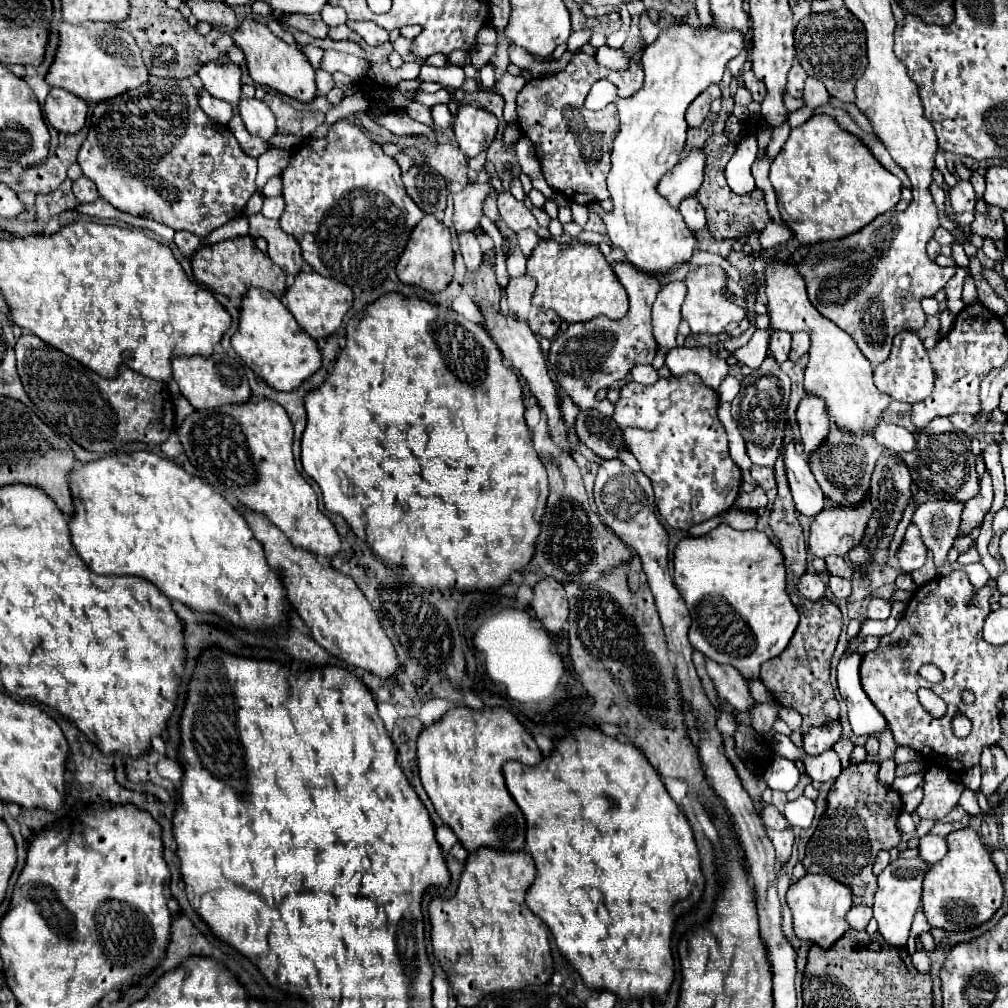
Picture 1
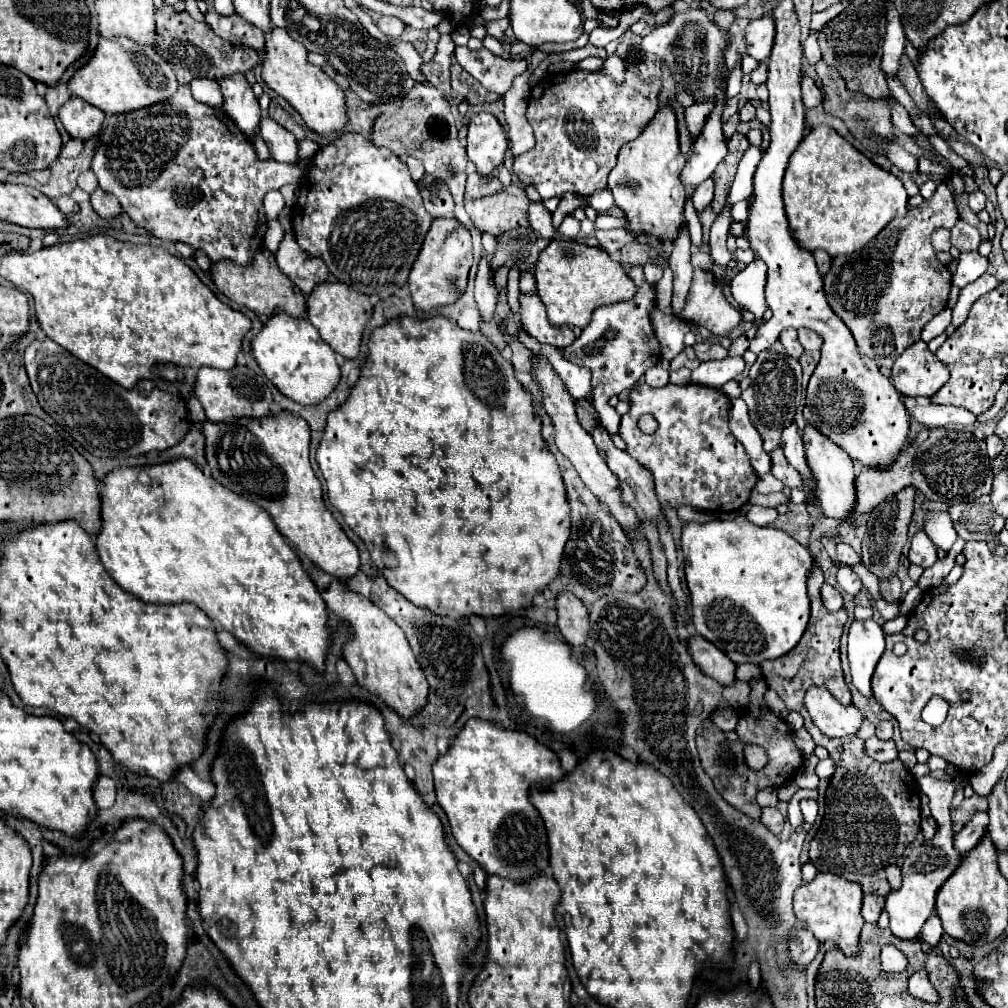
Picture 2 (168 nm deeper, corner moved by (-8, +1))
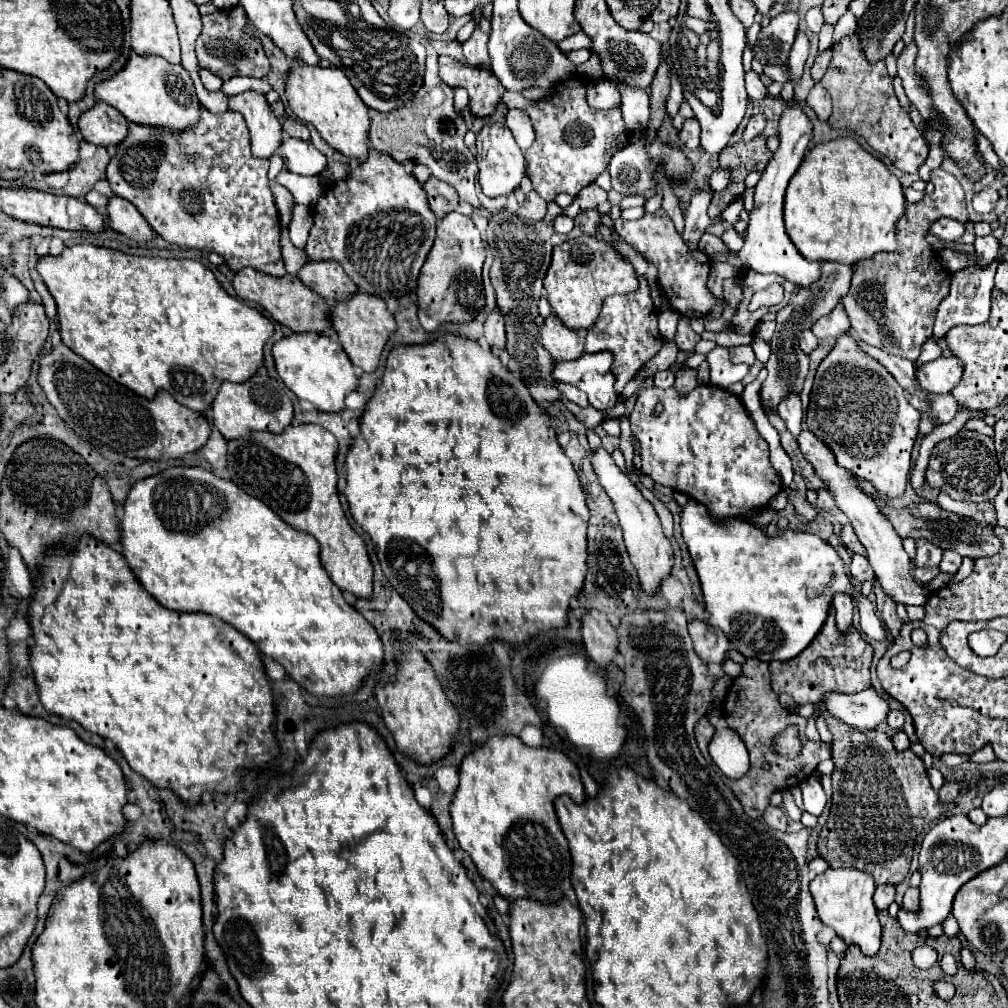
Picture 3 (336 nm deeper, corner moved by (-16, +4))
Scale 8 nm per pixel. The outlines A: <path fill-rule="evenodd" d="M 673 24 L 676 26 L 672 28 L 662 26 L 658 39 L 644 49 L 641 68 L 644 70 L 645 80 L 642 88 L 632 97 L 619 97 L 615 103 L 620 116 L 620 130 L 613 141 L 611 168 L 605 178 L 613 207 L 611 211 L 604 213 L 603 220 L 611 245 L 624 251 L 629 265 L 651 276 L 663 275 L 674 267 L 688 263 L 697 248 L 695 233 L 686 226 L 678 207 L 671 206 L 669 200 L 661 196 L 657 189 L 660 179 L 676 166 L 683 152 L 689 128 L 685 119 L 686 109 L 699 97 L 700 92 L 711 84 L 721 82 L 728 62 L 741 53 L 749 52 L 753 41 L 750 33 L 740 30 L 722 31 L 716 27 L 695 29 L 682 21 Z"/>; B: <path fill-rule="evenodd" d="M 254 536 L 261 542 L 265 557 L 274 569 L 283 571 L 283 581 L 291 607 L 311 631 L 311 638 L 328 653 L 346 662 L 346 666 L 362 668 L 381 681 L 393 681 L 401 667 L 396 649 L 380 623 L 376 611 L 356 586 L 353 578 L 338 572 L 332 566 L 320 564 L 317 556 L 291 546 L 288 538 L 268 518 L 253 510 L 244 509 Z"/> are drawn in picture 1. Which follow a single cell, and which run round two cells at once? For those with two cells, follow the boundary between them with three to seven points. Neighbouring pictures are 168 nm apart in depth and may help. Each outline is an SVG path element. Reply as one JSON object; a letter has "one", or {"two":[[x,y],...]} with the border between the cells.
{"A":"one","B":"one"}

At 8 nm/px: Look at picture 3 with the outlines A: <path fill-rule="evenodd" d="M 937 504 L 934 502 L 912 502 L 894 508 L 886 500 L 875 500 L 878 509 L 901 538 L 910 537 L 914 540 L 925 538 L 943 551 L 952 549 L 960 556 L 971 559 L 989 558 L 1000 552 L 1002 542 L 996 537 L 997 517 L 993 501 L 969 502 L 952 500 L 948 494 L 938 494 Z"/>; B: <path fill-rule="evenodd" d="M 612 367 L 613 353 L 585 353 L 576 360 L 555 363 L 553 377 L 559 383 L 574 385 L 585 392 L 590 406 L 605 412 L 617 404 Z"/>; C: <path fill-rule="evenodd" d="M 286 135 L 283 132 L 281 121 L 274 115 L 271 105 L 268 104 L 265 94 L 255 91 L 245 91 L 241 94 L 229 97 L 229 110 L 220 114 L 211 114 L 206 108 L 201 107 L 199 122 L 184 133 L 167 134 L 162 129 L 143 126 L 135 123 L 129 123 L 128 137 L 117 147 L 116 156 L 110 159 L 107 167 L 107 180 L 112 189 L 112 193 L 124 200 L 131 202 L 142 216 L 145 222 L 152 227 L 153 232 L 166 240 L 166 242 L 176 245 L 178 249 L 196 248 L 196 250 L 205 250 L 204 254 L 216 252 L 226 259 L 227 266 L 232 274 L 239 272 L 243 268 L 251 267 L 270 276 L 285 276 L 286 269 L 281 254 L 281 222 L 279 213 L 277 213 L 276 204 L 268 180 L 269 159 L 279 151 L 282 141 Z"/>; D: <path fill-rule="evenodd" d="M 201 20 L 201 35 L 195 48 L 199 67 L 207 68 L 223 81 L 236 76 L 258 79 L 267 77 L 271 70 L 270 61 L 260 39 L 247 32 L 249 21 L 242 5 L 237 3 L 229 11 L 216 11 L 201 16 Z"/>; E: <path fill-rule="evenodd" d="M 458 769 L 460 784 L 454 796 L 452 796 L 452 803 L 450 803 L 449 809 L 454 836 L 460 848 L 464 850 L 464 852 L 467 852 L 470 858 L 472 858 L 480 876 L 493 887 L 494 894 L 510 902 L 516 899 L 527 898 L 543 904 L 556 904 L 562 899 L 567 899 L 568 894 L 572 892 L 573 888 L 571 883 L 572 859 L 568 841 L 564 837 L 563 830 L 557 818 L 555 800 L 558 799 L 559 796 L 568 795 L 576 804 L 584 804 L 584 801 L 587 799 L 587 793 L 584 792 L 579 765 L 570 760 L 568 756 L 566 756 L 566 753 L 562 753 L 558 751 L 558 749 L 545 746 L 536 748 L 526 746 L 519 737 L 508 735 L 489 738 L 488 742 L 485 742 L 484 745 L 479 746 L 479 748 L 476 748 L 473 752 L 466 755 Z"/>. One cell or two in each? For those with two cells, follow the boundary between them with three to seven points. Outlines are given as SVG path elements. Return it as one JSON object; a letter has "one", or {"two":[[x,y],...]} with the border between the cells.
{"A":{"two":[[937,503],[961,516],[971,517],[976,522],[994,527]]},"B":"one","C":{"two":[[229,110],[235,110],[242,116],[248,129],[249,150],[257,157],[268,159]]},"D":"one","E":"one"}

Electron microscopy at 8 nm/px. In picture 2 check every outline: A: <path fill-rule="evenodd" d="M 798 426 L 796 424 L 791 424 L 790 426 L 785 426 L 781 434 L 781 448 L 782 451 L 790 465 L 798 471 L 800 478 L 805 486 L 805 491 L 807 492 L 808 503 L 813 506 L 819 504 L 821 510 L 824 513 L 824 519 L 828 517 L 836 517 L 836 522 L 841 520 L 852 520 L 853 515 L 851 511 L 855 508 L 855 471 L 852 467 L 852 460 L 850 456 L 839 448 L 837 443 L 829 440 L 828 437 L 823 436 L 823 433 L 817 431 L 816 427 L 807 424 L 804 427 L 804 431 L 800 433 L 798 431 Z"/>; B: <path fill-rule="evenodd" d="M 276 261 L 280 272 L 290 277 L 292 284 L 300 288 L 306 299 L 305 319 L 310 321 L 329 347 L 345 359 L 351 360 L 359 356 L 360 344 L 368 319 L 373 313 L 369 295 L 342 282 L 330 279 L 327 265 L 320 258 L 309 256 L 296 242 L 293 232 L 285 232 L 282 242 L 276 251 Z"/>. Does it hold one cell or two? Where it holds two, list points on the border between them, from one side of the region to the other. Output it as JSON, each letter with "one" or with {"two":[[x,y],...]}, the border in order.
{"A":{"two":[[801,433],[800,439],[803,444],[804,458],[816,481],[815,493],[818,503]]},"B":{"two":[[329,279],[327,278],[316,284],[305,296]]}}

